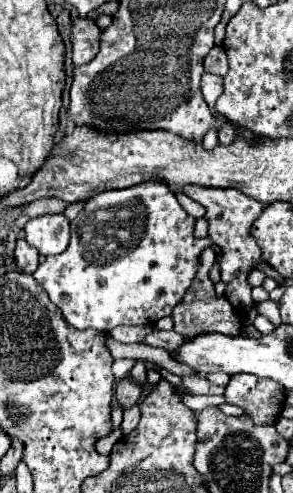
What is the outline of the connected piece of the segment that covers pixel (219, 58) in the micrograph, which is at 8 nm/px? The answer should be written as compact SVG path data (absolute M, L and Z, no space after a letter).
M214 46L208 56L204 58L204 70L212 72L212 74L220 74L224 76L228 72L228 62L226 62L226 52L222 50L222 46Z

